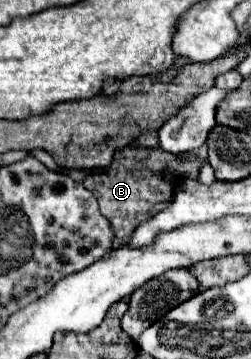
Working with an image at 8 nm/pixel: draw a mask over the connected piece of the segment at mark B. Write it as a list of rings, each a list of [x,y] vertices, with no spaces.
[[[128,145],[120,151],[114,153],[112,163],[108,169],[100,173],[88,173],[88,177],[82,181],[86,189],[94,193],[94,197],[100,203],[100,209],[104,217],[110,221],[110,227],[114,229],[114,237],[118,241],[130,241],[132,233],[136,227],[144,221],[148,221],[154,211],[160,207],[156,203],[170,201],[174,195],[174,185],[172,181],[178,177],[188,177],[188,179],[198,179],[202,159],[192,155],[192,153],[182,153],[182,155],[172,155],[160,147],[138,147],[138,145]]]

